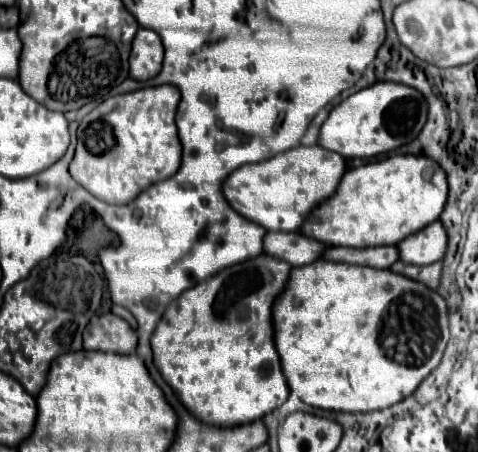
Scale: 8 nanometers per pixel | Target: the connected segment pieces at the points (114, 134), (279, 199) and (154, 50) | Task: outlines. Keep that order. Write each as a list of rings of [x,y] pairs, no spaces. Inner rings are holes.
[[[174,85],[144,87],[102,101],[80,121],[70,175],[88,193],[112,205],[126,205],[148,185],[172,177],[182,157],[174,125],[178,101],[180,91]]]
[[[300,145],[272,159],[238,167],[222,183],[222,193],[234,211],[266,231],[298,231],[312,207],[318,207],[318,203],[336,191],[344,171],[346,161],[340,155],[318,145]]]
[[[140,27],[132,41],[132,51],[128,59],[130,77],[138,81],[152,79],[162,67],[162,57],[164,57],[164,47],[160,37],[154,31]]]

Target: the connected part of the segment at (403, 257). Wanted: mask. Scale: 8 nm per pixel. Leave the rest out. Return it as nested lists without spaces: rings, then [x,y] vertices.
[[[440,221],[430,223],[430,227],[424,227],[422,231],[402,239],[402,243],[396,245],[400,253],[400,261],[412,263],[412,265],[430,265],[442,259],[446,251],[446,229]]]

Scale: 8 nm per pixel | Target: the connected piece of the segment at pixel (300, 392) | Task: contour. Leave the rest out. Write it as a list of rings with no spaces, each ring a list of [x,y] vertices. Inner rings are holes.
[[[320,259],[310,265],[292,269],[292,275],[290,275],[284,291],[278,295],[278,299],[272,305],[272,323],[274,323],[274,345],[280,355],[282,371],[284,371],[290,393],[296,395],[300,401],[304,401],[306,405],[312,405],[318,409],[328,409],[328,411],[344,411],[344,413],[368,413],[368,411],[386,409],[398,401],[406,399],[408,395],[412,395],[414,389],[420,385],[420,381],[434,367],[438,367],[438,363],[444,355],[446,343],[450,339],[448,307],[446,307],[446,301],[434,289],[428,289],[426,285],[422,285],[418,281],[410,281],[404,275],[392,273],[388,269],[370,271],[366,267],[342,267],[342,263],[322,263]]]

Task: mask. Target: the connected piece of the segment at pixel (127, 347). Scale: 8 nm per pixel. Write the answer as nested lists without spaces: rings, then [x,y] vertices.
[[[108,313],[108,315],[94,315],[90,319],[82,335],[82,345],[84,349],[134,353],[136,339],[138,339],[136,333],[124,319]]]

